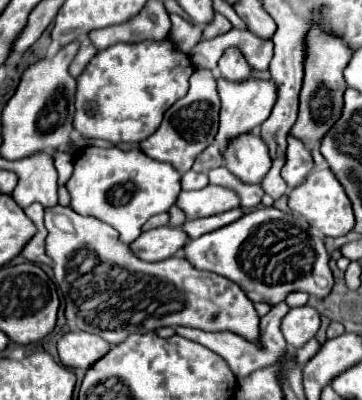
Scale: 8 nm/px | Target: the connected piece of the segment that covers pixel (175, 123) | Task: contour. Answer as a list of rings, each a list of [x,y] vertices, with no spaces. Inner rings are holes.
[[[197,69],[191,75],[189,83],[191,83],[189,93],[167,109],[161,127],[151,137],[139,143],[145,155],[157,161],[171,163],[179,173],[185,173],[191,169],[195,157],[215,141],[215,133],[219,127],[219,97],[217,97],[213,73],[209,69]],[[207,111],[209,111],[209,117],[207,117]],[[207,135],[209,135],[209,141],[207,141]]]

